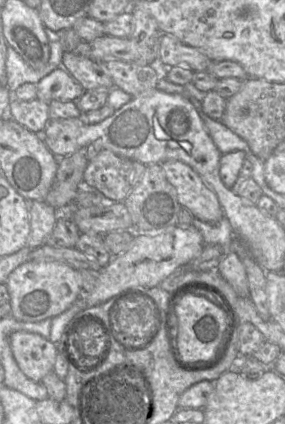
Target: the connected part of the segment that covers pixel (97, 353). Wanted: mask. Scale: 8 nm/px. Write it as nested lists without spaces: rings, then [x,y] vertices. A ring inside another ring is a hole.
[[[96,317],[84,318],[68,331],[69,357],[80,366],[94,369],[107,358],[110,350],[110,338],[104,323]]]

